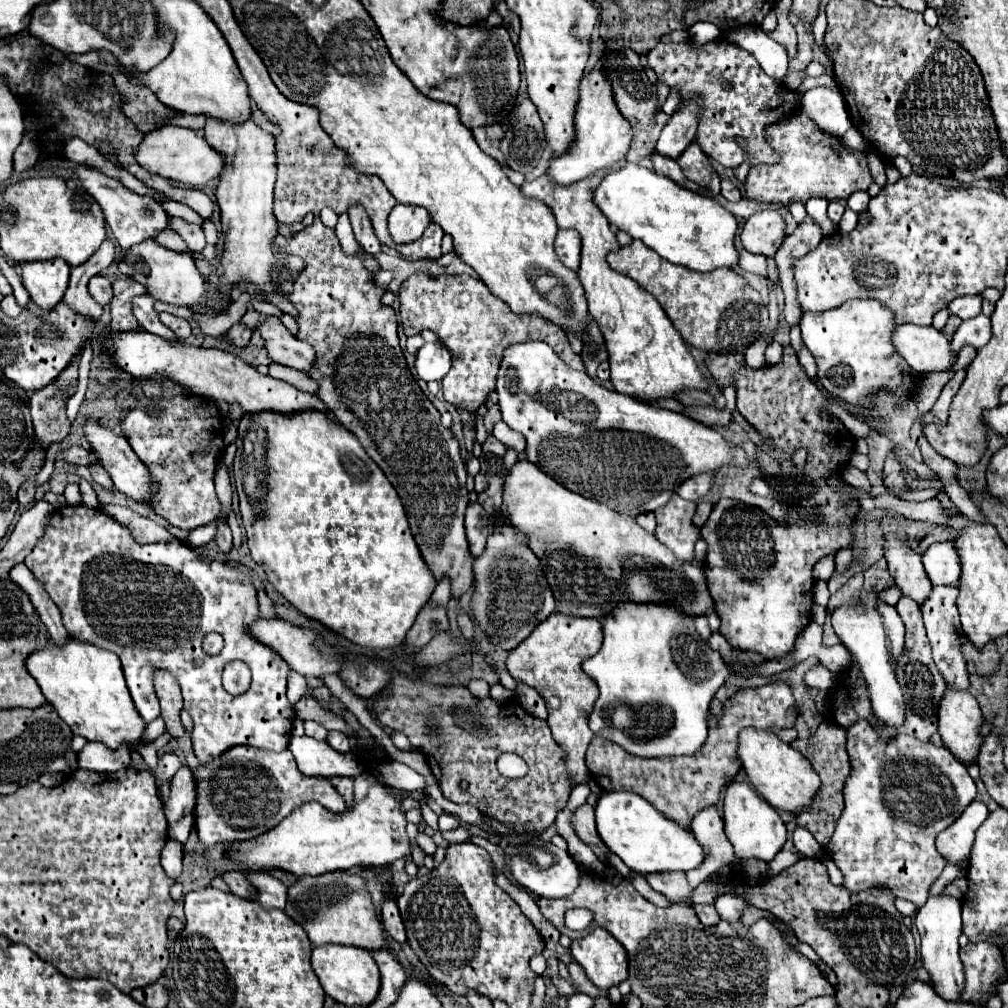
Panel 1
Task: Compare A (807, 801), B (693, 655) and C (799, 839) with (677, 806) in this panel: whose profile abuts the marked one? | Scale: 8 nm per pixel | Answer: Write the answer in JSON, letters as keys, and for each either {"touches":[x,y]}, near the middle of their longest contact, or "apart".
{"A":{"touches":[738,741]},"B":{"touches":[656,757]},"C":"apart"}

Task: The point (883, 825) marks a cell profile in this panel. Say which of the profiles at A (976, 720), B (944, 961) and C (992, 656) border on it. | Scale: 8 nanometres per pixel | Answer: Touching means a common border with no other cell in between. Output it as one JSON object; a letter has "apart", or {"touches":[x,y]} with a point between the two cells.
{"A":{"touches":[954,756]},"B":{"touches":[924,904]},"C":"apart"}

